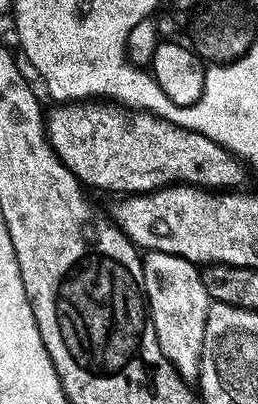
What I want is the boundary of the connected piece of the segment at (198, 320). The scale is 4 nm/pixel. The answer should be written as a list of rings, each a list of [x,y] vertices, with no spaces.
[[[148,250],[142,256],[141,270],[144,281],[142,292],[145,294],[149,318],[155,327],[160,350],[181,378],[187,383],[196,382],[201,370],[207,310],[211,304],[200,268],[181,256]]]

